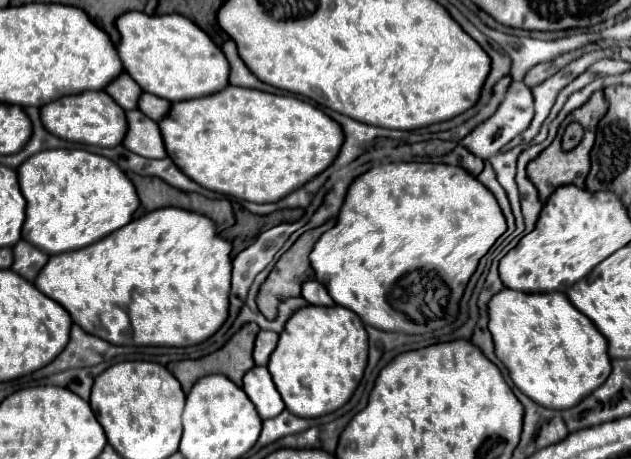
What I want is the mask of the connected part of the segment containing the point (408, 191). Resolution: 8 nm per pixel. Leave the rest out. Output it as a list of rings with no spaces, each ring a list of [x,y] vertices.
[[[399,162],[399,164],[383,164],[383,166],[375,166],[371,170],[367,170],[365,174],[357,176],[355,182],[349,186],[345,202],[341,206],[337,224],[327,230],[317,244],[313,246],[309,260],[311,266],[315,270],[315,276],[321,284],[325,284],[325,288],[329,290],[329,296],[335,300],[335,304],[345,306],[349,310],[353,310],[365,324],[385,330],[385,332],[401,332],[401,334],[423,334],[423,332],[431,332],[437,330],[449,322],[453,322],[457,318],[459,312],[459,300],[463,296],[465,284],[469,282],[471,274],[475,272],[479,260],[487,254],[487,250],[495,244],[495,240],[507,230],[505,224],[505,216],[495,200],[495,196],[475,178],[471,176],[467,170],[463,170],[461,166],[449,166],[449,164],[431,164],[431,162]]]

